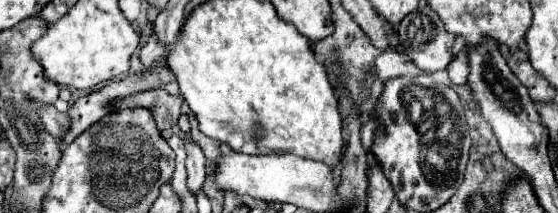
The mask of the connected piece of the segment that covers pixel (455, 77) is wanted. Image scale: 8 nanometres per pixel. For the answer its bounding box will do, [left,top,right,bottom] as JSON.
[448,46,470,84]

